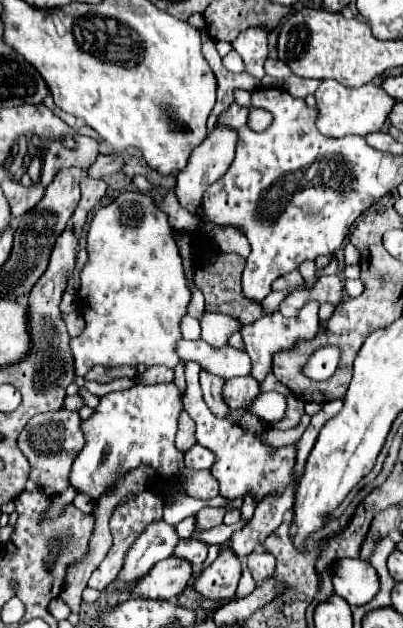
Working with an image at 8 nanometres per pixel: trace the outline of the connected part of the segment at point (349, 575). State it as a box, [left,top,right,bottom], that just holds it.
[334,559,380,607]

